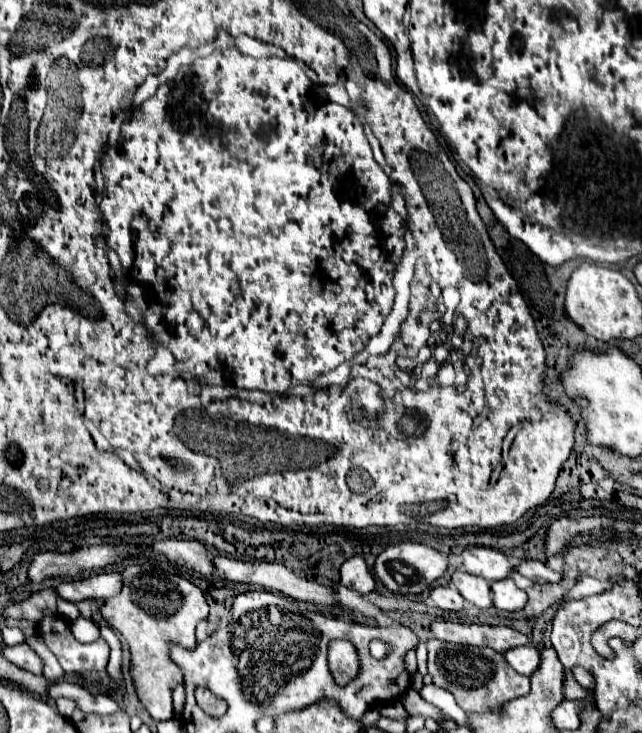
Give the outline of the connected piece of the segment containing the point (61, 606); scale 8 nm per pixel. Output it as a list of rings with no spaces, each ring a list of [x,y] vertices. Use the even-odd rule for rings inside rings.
[[[60,600],[58,602],[58,614],[62,616],[62,618],[66,618],[66,620],[74,620],[74,618],[78,618],[78,608],[76,608],[76,604],[72,604],[72,602],[64,602],[64,600]]]

